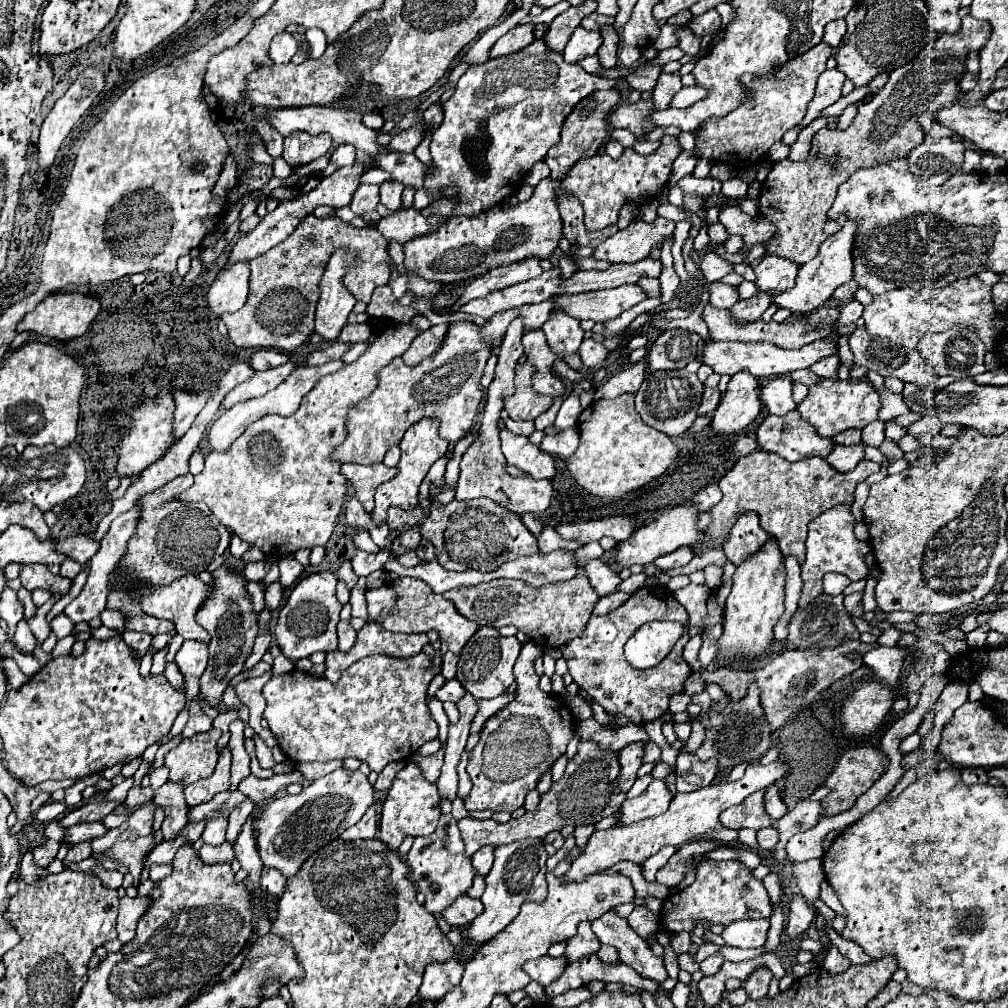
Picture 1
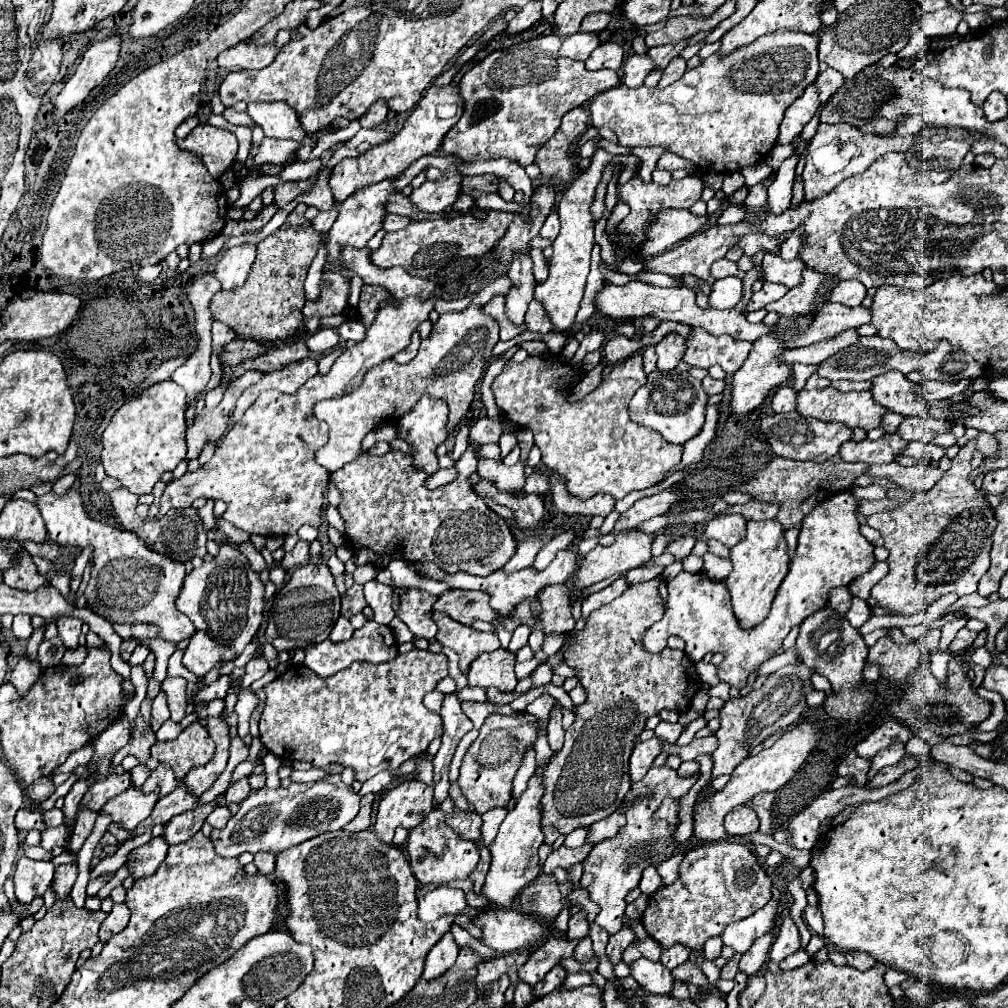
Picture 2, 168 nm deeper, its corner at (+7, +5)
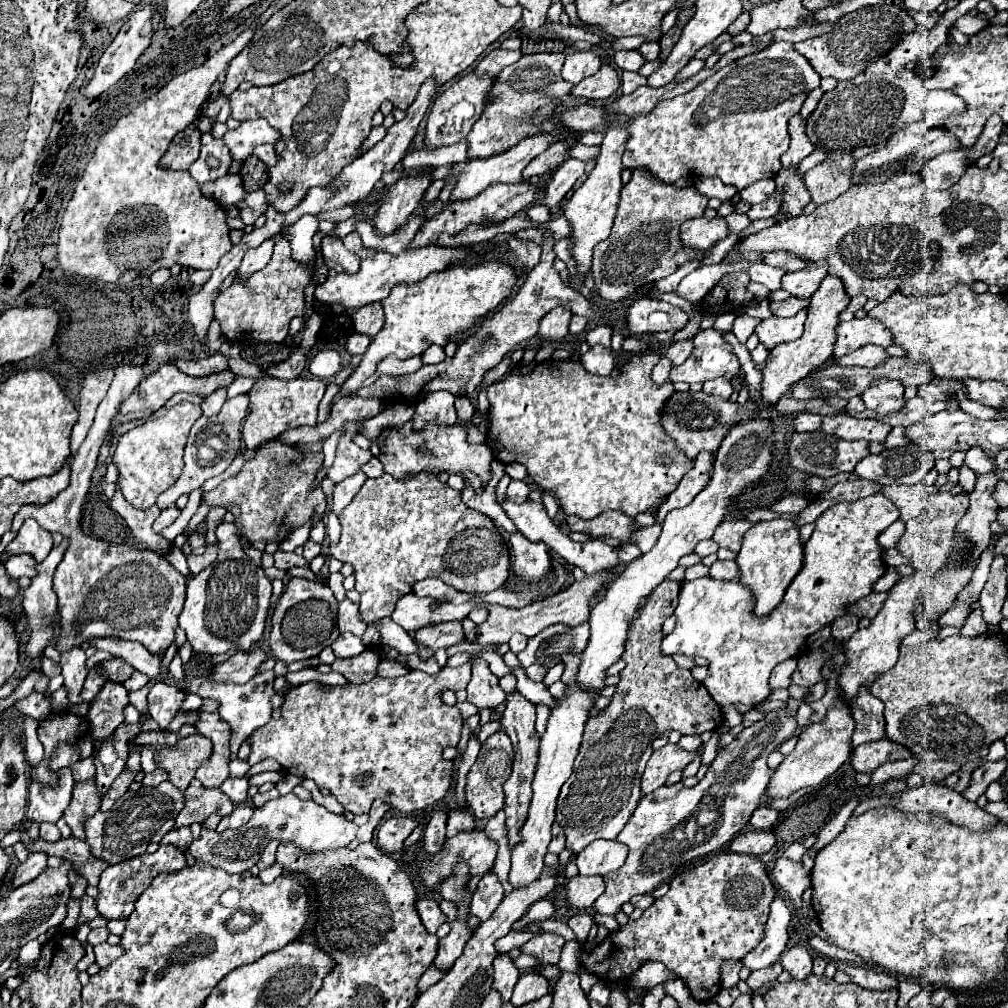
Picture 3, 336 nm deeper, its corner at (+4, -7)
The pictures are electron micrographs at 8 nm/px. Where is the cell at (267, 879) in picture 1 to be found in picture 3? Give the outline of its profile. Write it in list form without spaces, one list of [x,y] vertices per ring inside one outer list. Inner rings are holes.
[[[272,840],[272,844],[268,844],[268,848],[266,848],[266,852],[262,853],[262,860],[258,861],[258,868],[260,870],[272,866],[274,864],[274,852],[276,852],[276,840]]]

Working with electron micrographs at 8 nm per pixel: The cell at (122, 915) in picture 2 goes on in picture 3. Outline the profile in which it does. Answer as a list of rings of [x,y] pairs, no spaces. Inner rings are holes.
[[[104,942],[104,944],[98,944],[98,946],[94,946],[94,954],[96,954],[96,964],[100,966],[100,968],[104,968],[104,966],[108,966],[112,960],[116,960],[120,954],[124,952],[124,948],[122,948],[122,944],[108,944],[108,942]]]

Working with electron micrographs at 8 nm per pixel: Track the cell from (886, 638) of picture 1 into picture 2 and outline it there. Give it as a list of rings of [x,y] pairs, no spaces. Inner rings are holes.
[[[966,627],[961,628],[955,636],[955,640],[949,644],[949,672],[947,672],[947,680],[945,684],[939,684],[939,680],[933,676],[927,656],[927,650],[921,650],[915,642],[909,644],[897,644],[891,636],[883,636],[877,640],[875,646],[869,648],[869,656],[867,662],[871,664],[879,664],[881,666],[881,680],[889,682],[891,686],[899,686],[903,690],[903,696],[897,704],[887,706],[887,714],[895,720],[899,720],[901,724],[905,724],[911,732],[919,732],[919,730],[929,730],[937,736],[959,736],[965,734],[967,730],[977,728],[991,712],[993,712],[993,704],[983,700],[975,690],[973,690],[973,680],[967,676],[967,670],[963,666],[963,656],[967,654],[967,650],[972,646],[977,638],[978,633],[967,630]]]

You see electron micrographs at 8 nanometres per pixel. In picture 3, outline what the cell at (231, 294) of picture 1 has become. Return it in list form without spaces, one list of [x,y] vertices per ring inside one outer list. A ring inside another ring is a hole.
[[[266,240],[258,248],[252,248],[244,254],[242,264],[238,268],[238,280],[240,282],[246,282],[254,272],[262,270],[268,264],[268,260],[272,256],[272,246],[274,246],[274,240]]]

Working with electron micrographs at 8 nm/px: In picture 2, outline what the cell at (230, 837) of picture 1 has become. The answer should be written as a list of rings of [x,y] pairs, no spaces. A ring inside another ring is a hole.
[[[241,778],[233,784],[229,784],[229,788],[225,792],[225,798],[227,798],[227,802],[241,802],[241,800],[247,798],[249,792],[251,792],[251,786],[249,786],[247,778]]]

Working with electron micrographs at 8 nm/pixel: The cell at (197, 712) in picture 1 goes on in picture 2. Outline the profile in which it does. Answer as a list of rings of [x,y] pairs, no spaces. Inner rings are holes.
[[[165,678],[161,682],[161,690],[167,694],[167,706],[171,712],[173,722],[181,722],[185,718],[185,708],[187,708],[187,680],[185,678]]]

